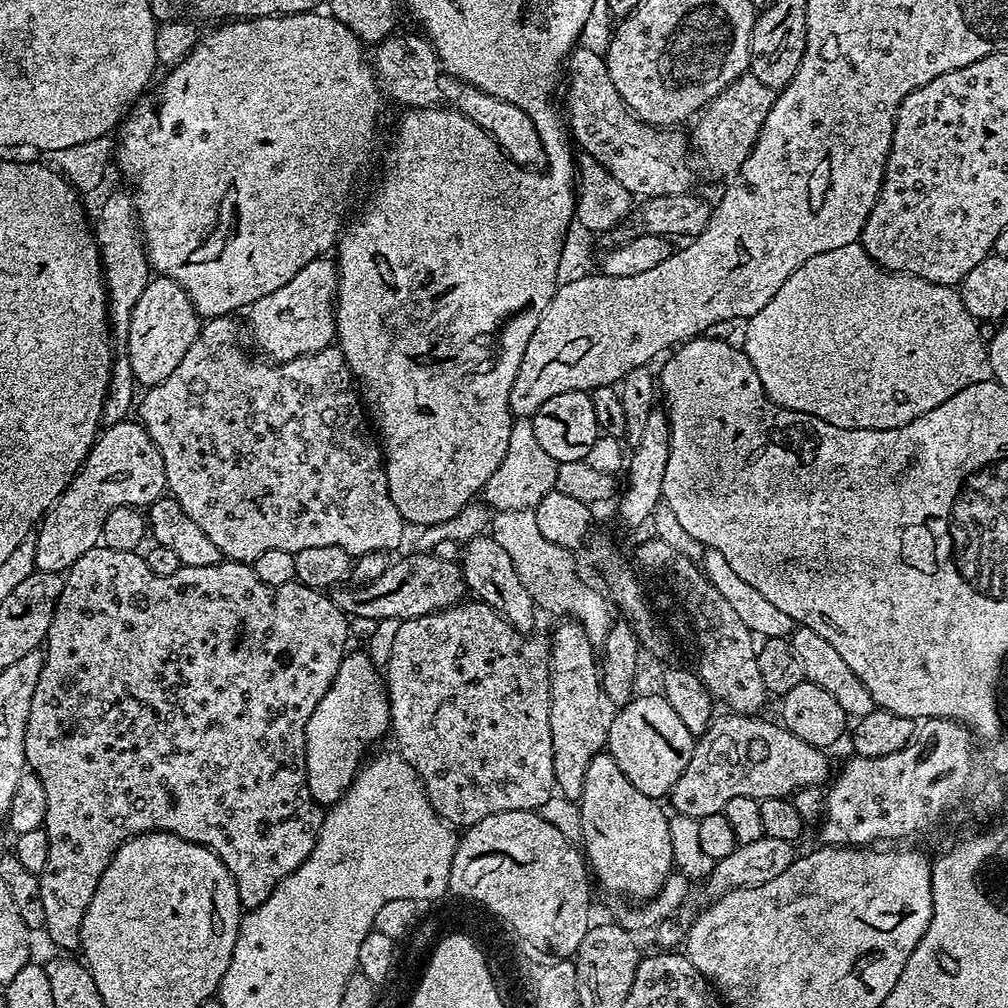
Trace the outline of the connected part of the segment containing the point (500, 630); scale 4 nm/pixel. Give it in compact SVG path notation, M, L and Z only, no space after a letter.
M461 602L441 612L431 612L425 616L415 616L401 620L398 634L394 634L394 646L386 661L386 687L390 706L391 735L396 735L395 751L420 776L426 794L447 824L463 830L490 818L490 814L502 814L510 810L535 812L557 791L554 778L554 758L552 757L552 731L550 730L550 702L552 701L552 665L550 644L547 639L539 640L536 634L519 632L490 605L483 602Z

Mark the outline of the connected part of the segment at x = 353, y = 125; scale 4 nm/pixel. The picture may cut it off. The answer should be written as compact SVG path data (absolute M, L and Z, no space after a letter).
M320 10L310 12L299 12L293 16L254 16L251 18L236 18L231 22L221 23L216 26L213 32L208 32L199 37L193 44L191 52L171 69L172 72L164 80L164 89L160 92L160 104L156 100L148 100L149 98L141 98L132 105L130 111L125 115L122 123L119 125L120 140L114 144L114 164L118 169L119 175L129 180L131 191L134 193L136 202L136 214L140 217L140 232L144 236L144 249L148 251L148 262L153 273L170 278L174 282L178 282L186 290L186 294L192 299L192 304L196 308L197 314L202 318L211 318L213 316L232 316L236 311L247 310L252 307L254 302L258 302L258 298L263 298L265 294L278 290L281 286L286 286L286 282L290 282L290 278L294 278L294 274L298 274L298 270L302 270L302 266L306 266L306 262L314 262L321 259L325 254L331 253L338 243L338 237L345 227L346 219L344 215L348 212L348 199L352 196L352 187L356 184L356 179L360 176L360 171L367 166L372 160L372 151L376 148L376 119L380 116L380 96L382 97L382 89L376 79L376 73L373 65L364 61L364 48L360 37L356 36L346 26L342 26L342 22L338 22L331 14L320 13Z

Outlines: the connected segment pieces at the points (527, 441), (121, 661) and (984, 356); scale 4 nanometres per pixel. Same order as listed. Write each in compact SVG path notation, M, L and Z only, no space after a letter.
M517 417L512 424L509 445L502 462L484 487L482 498L495 511L535 509L550 491L555 489L557 463L538 443L529 417Z
M103 546L86 550L86 554L82 554L82 558L78 558L78 562L74 562L74 566L69 568L64 576L62 594L58 598L56 613L50 622L46 647L43 649L44 665L42 666L42 674L38 678L38 690L34 690L34 702L30 702L30 718L26 722L26 758L24 759L25 765L35 772L36 777L42 782L42 790L46 790L46 814L44 815L43 829L44 833L50 838L50 855L46 858L46 866L38 875L40 877L42 906L46 909L43 931L48 932L49 938L60 947L60 950L79 949L82 918L90 906L90 898L94 898L94 890L98 886L106 866L110 866L112 856L122 847L125 840L130 839L132 836L138 836L141 832L173 832L190 842L210 848L214 854L218 854L218 858L222 858L222 862L230 870L230 874L238 886L241 905L248 910L259 908L261 904L264 904L266 898L270 898L270 894L282 882L282 878L286 878L291 872L298 870L298 866L302 866L302 862L306 862L306 858L310 858L310 852L314 850L316 839L320 833L322 808L310 794L310 786L308 785L306 762L304 761L306 722L310 722L310 714L314 714L314 706L318 706L318 702L322 702L322 694L326 694L326 690L330 690L330 682L334 682L334 674L338 674L338 666L344 660L346 649L349 647L349 645L347 646L348 623L350 623L349 617L333 602L331 595L325 594L319 588L311 588L305 584L295 582L286 586L266 586L266 582L258 582L252 565L248 562L181 566L174 574L159 576L154 574L154 570L150 570L150 566L145 562L139 551L110 550Z
M859 242L850 246L838 246L838 250L826 250L826 254L810 258L810 262L802 262L802 266L798 266L798 270L794 270L794 274L790 274L790 278L782 282L778 294L774 294L774 298L770 298L770 302L766 302L766 306L762 306L758 314L747 317L744 326L742 351L750 358L750 366L758 370L758 378L762 381L766 395L778 406L817 416L822 418L822 422L830 422L830 426L839 428L901 428L914 422L914 418L934 410L934 406L942 406L942 402L946 402L946 398L954 398L958 390L966 390L966 386L992 379L986 336L980 333L981 325L966 310L959 291L951 284L926 282L926 278L908 276L904 272L887 272L871 260Z

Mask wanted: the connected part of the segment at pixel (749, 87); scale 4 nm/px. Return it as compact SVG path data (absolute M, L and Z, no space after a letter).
M745 74L735 80L722 94L718 94L704 107L704 111L695 117L691 125L690 144L700 151L704 164L712 176L731 177L746 162L746 158L754 150L758 134L766 122L766 114L776 101L776 92L762 86L758 78Z

